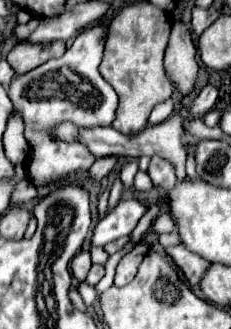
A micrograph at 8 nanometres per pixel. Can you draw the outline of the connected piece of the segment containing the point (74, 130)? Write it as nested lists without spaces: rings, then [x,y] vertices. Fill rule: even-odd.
[[[170,116],[166,122],[156,124],[156,126],[146,126],[142,132],[132,134],[132,136],[114,130],[112,126],[106,126],[106,128],[80,128],[80,126],[72,124],[72,122],[64,122],[64,124],[58,124],[54,128],[54,136],[58,140],[64,140],[64,142],[80,142],[80,144],[84,144],[98,158],[112,156],[112,154],[114,156],[130,156],[130,158],[158,154],[158,156],[162,156],[166,160],[172,160],[172,164],[176,166],[176,176],[178,176],[180,182],[186,178],[186,172],[184,172],[186,152],[184,152],[184,144],[182,144],[182,134],[184,134],[182,116]]]

